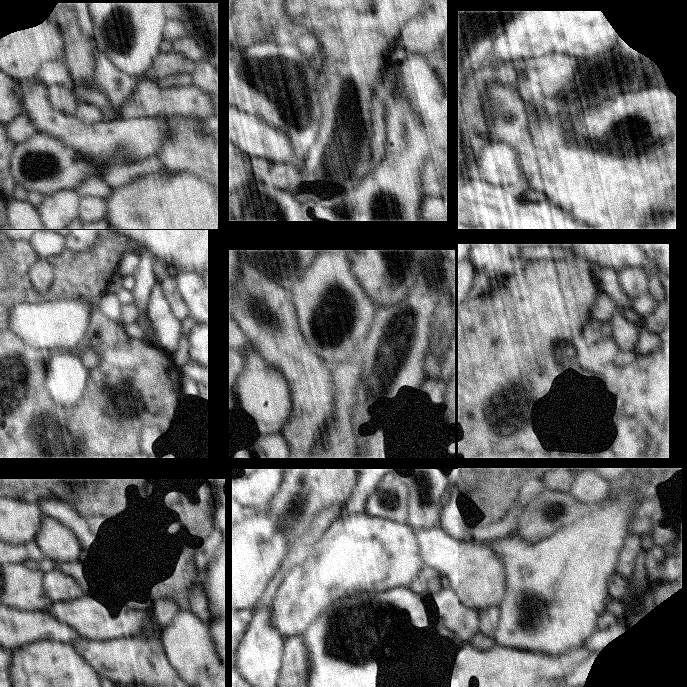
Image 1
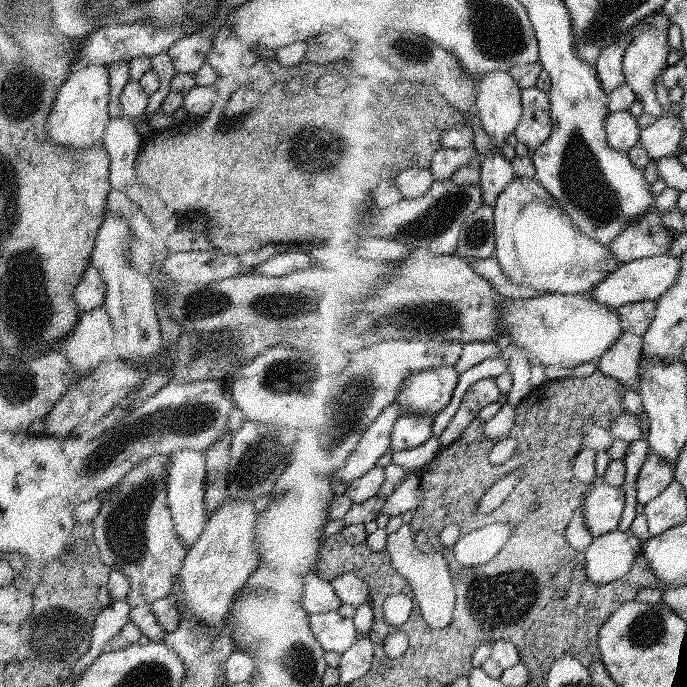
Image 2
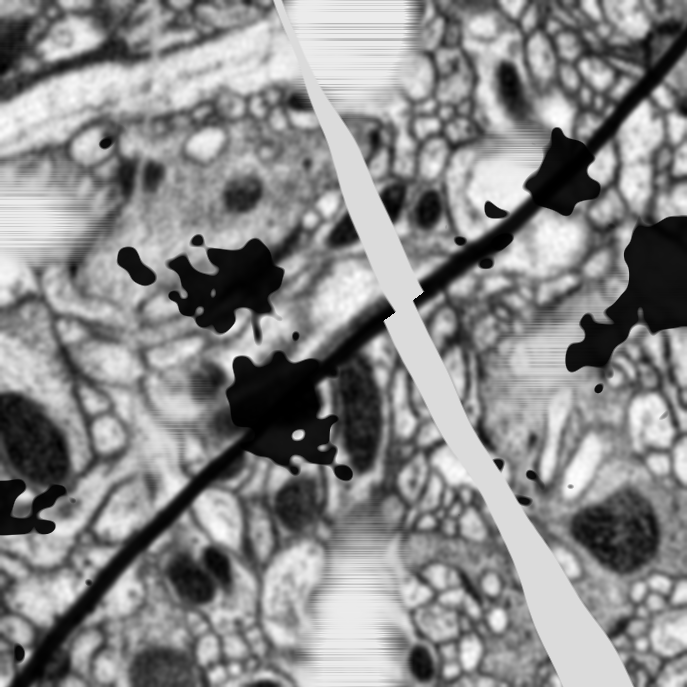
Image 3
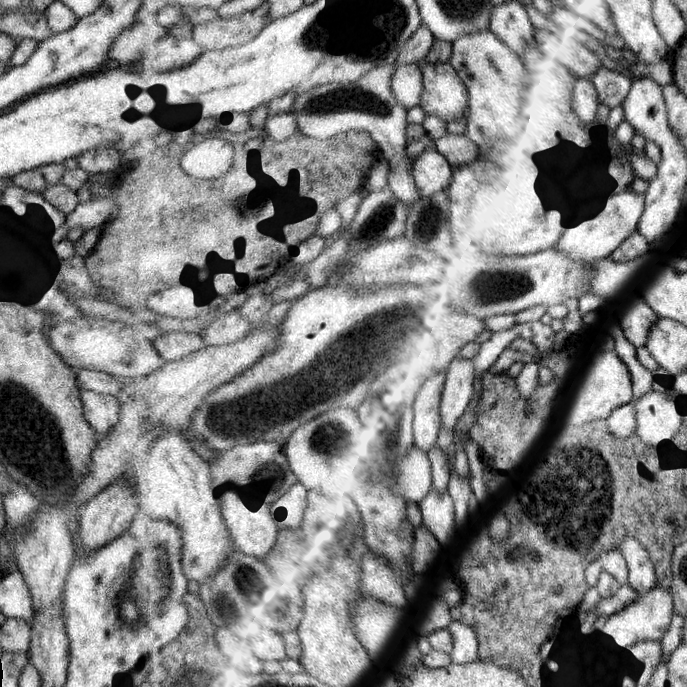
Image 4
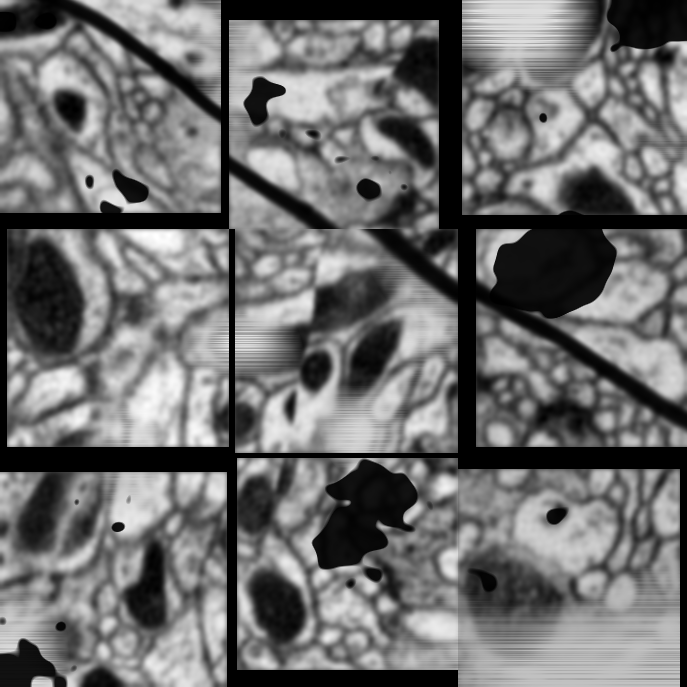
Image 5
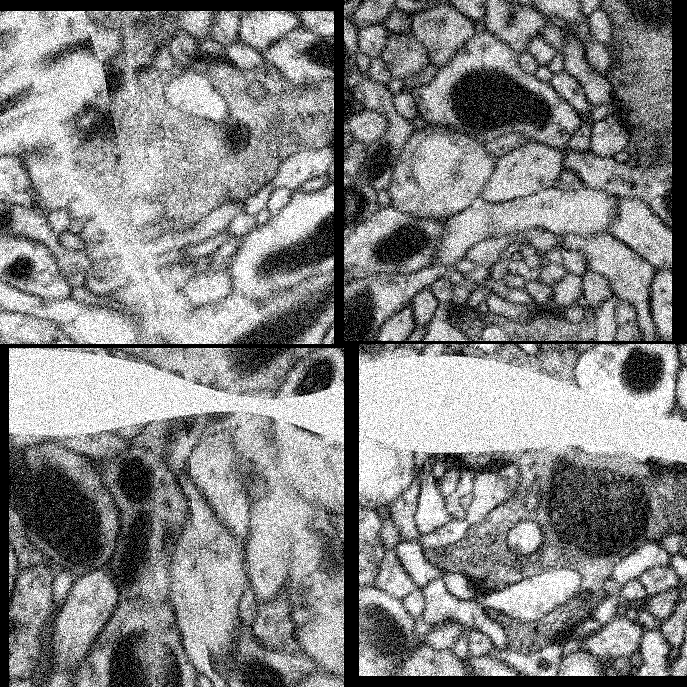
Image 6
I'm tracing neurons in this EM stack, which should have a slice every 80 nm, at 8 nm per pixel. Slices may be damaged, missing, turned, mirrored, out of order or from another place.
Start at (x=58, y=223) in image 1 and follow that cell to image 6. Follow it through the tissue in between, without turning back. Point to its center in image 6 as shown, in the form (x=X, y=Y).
(x=443, y=607)

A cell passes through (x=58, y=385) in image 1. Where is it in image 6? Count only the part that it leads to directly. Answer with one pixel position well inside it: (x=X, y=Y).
(x=641, y=381)

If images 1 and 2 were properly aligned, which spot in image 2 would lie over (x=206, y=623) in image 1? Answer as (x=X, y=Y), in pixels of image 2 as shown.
(x=639, y=338)

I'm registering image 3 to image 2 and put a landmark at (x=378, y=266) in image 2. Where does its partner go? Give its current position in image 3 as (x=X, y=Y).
(x=330, y=283)

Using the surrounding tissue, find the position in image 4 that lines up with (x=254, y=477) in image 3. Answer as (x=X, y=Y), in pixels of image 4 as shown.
(x=290, y=495)

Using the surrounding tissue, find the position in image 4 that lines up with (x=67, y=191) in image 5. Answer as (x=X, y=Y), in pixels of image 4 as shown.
(x=30, y=348)

